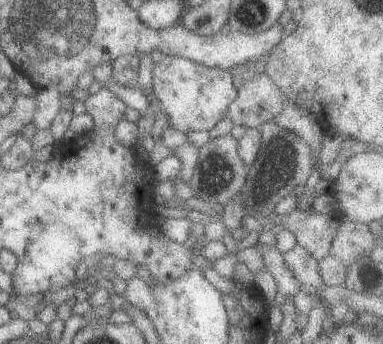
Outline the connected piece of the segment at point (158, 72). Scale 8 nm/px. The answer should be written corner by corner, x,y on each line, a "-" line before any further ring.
162,55
158,61
154,61
150,70
150,90
158,100
161,112
168,118
167,125
179,132
207,131
213,129
216,123
225,115
226,108
236,97
236,90
231,82
231,74
228,69
206,67
202,64
171,55

